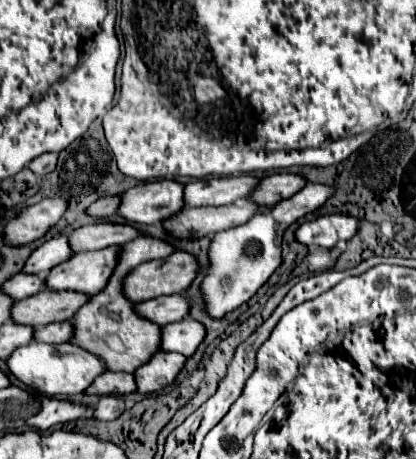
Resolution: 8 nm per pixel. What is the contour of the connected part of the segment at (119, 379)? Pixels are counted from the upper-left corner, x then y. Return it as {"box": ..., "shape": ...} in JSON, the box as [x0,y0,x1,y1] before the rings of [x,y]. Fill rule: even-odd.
{"box":[84,372,136,396],"shape":[[[102,372],[88,388],[84,394],[98,394],[98,396],[122,396],[122,394],[130,394],[134,392],[136,384],[134,384],[134,376],[132,374],[124,374],[124,372]]]}

